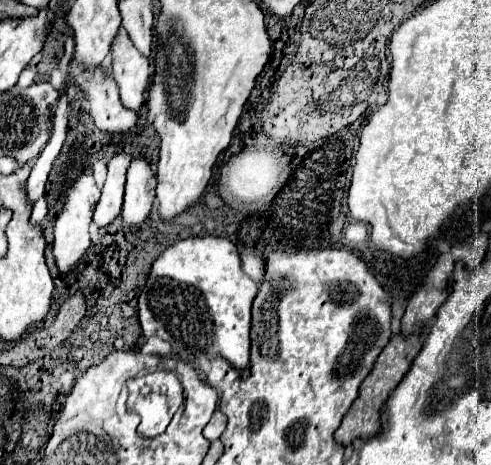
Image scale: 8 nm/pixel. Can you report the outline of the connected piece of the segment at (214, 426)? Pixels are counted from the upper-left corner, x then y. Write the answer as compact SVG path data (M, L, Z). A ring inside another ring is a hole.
M216 411L214 415L212 415L212 419L210 419L210 423L204 427L204 437L208 439L208 441L214 441L214 439L218 439L222 433L224 433L224 429L226 429L226 415L222 413L222 411Z

